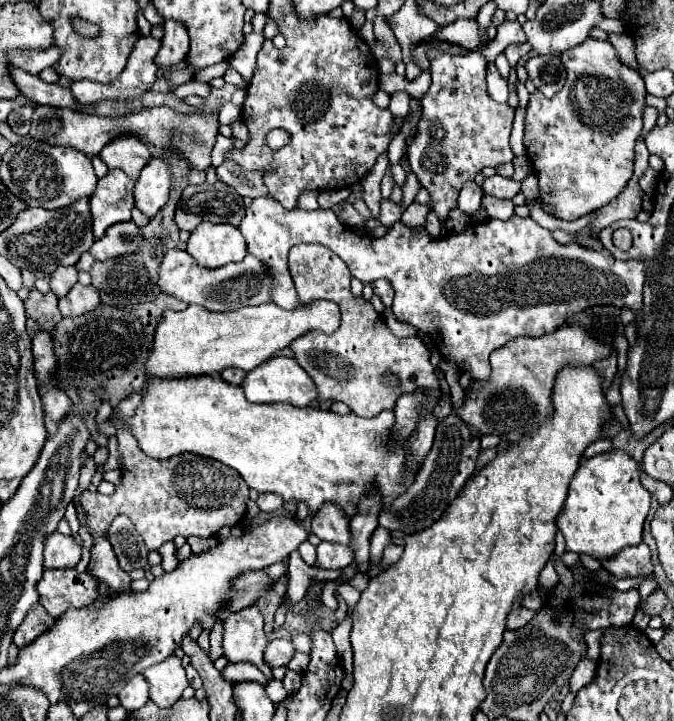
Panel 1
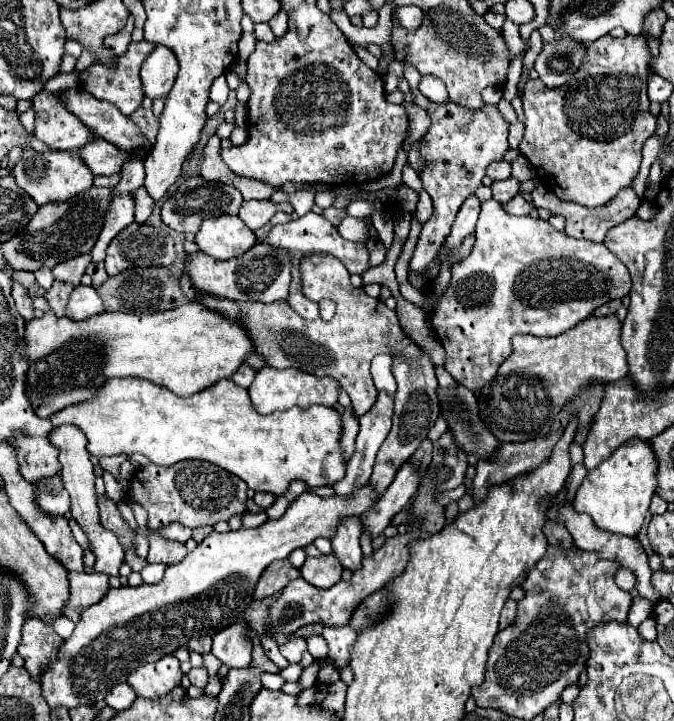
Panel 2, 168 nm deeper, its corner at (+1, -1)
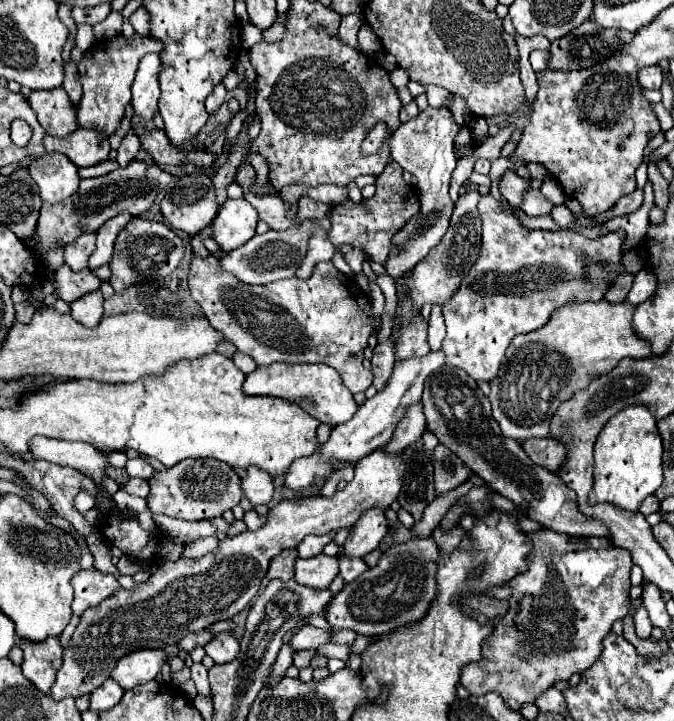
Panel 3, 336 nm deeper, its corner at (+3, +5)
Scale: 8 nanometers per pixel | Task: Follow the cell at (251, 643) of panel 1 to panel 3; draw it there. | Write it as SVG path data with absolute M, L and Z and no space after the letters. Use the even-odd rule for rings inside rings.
M220 632L204 646L204 650L216 664L226 664L226 662L230 662L230 660L234 660L238 656L240 642L236 640L234 634Z

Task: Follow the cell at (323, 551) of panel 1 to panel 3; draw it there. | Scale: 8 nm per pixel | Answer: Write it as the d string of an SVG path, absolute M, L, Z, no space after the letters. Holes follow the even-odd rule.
M318 554L312 558L296 560L296 580L310 588L328 588L332 580L338 576L338 558Z

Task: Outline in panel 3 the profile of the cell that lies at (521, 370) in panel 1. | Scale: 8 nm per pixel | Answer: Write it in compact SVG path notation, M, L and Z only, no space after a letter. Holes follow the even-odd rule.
M606 300L600 302L584 302L584 304L570 304L548 320L546 326L540 330L518 334L512 344L506 350L506 356L502 360L502 366L498 376L490 380L490 404L492 404L492 416L500 424L502 434L508 438L514 438L518 442L524 442L528 438L546 438L550 436L550 422L554 418L556 408L570 400L576 390L586 388L594 376L602 376L610 372L622 358L648 358L650 350L638 336L634 336L630 316L634 312L634 306L622 302L622 304L610 304Z

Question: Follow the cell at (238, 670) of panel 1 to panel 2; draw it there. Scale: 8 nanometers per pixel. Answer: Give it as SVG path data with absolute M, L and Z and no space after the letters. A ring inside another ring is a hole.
M264 672L262 674L262 684L264 684L264 688L268 688L268 690L280 690L282 686L284 686L284 678L280 676L280 674L268 674L268 672Z

